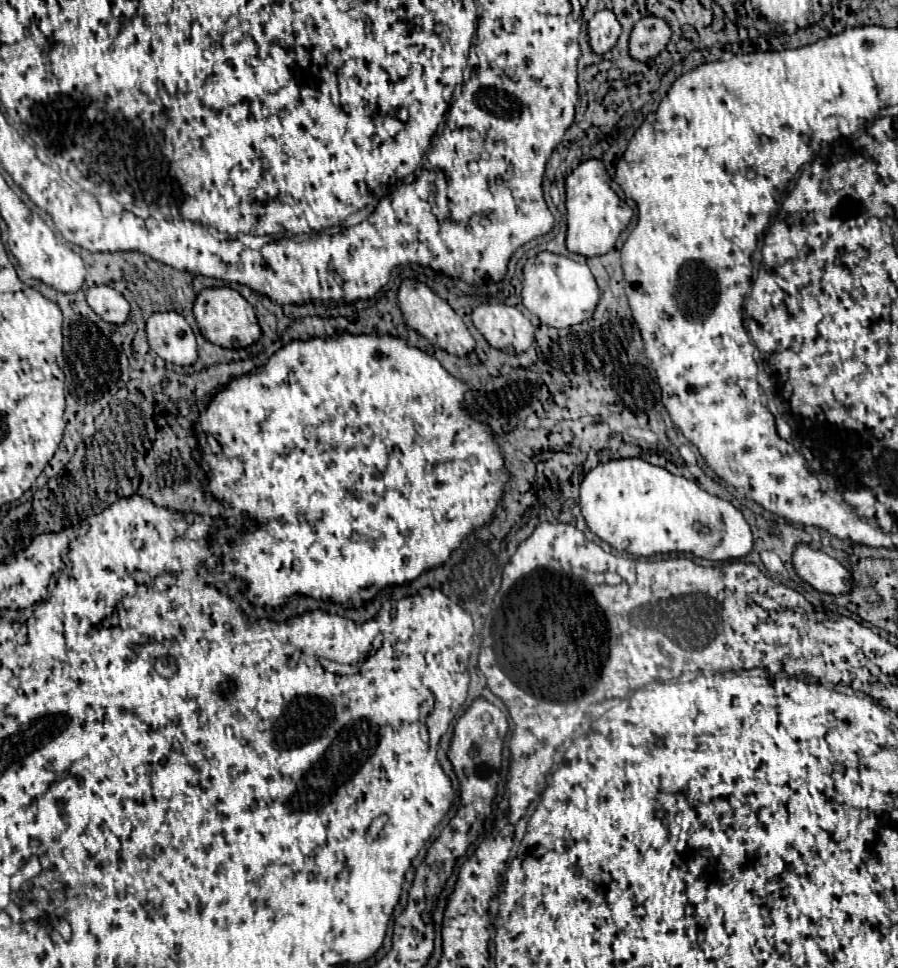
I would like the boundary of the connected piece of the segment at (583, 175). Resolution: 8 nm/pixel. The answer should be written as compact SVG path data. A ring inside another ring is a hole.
M599 159L583 161L567 177L567 249L585 257L605 255L631 221L631 207L609 187L609 175Z

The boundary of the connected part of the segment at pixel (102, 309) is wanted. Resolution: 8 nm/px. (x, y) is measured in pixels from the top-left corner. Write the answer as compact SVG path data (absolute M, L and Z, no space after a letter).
M97 285L87 291L89 307L107 323L123 325L129 319L129 303L127 299L107 285Z

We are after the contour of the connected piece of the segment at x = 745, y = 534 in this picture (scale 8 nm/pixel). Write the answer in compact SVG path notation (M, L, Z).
M639 457L607 461L591 469L579 489L579 507L589 529L599 539L607 541L617 551L627 551L635 557L651 557L655 553L677 551L693 553L709 561L727 561L741 559L753 549L751 529L739 509L735 509L725 499L709 495L697 483L687 481L685 477L671 475L667 469L655 467Z

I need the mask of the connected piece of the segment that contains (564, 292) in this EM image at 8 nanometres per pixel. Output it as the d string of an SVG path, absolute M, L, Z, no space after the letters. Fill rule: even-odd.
M543 251L525 263L521 295L523 295L523 305L533 315L537 315L541 323L545 323L547 327L555 327L555 329L563 329L563 327L589 321L601 297L595 277L585 263L577 263L569 257L555 255L549 251Z

